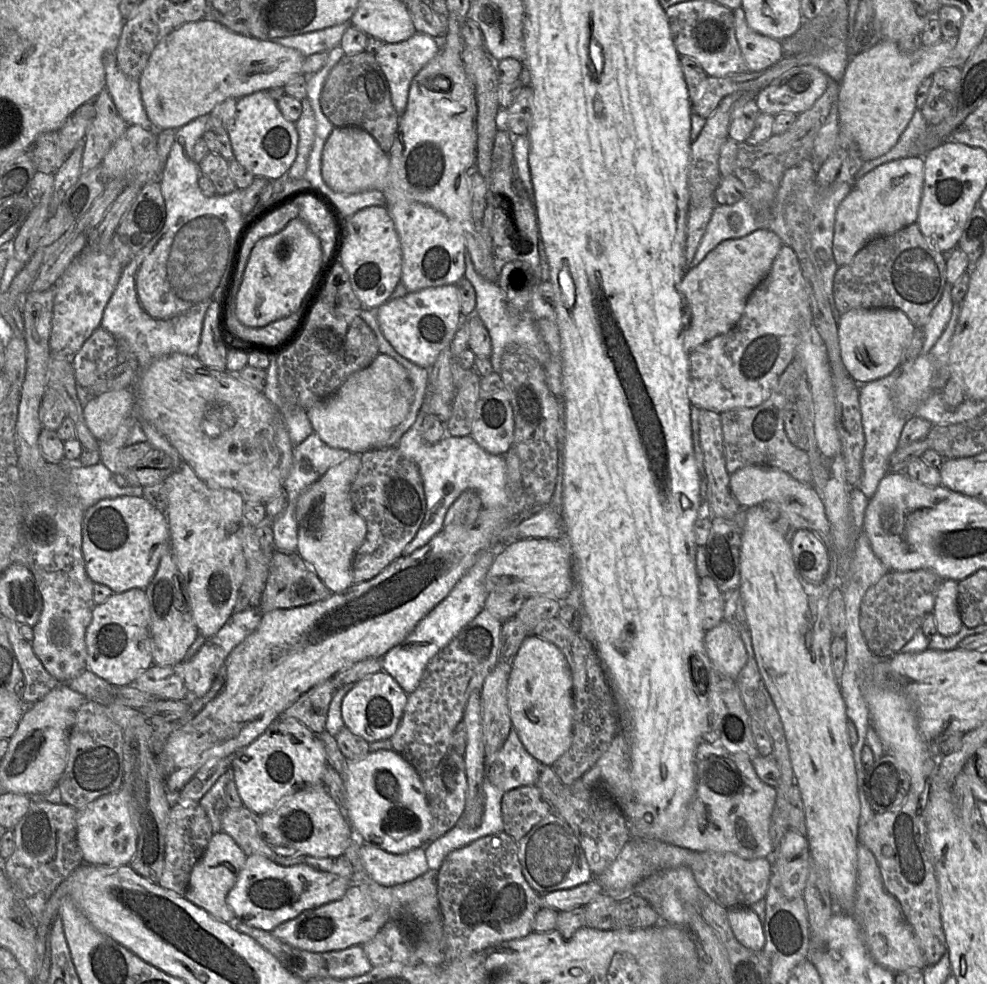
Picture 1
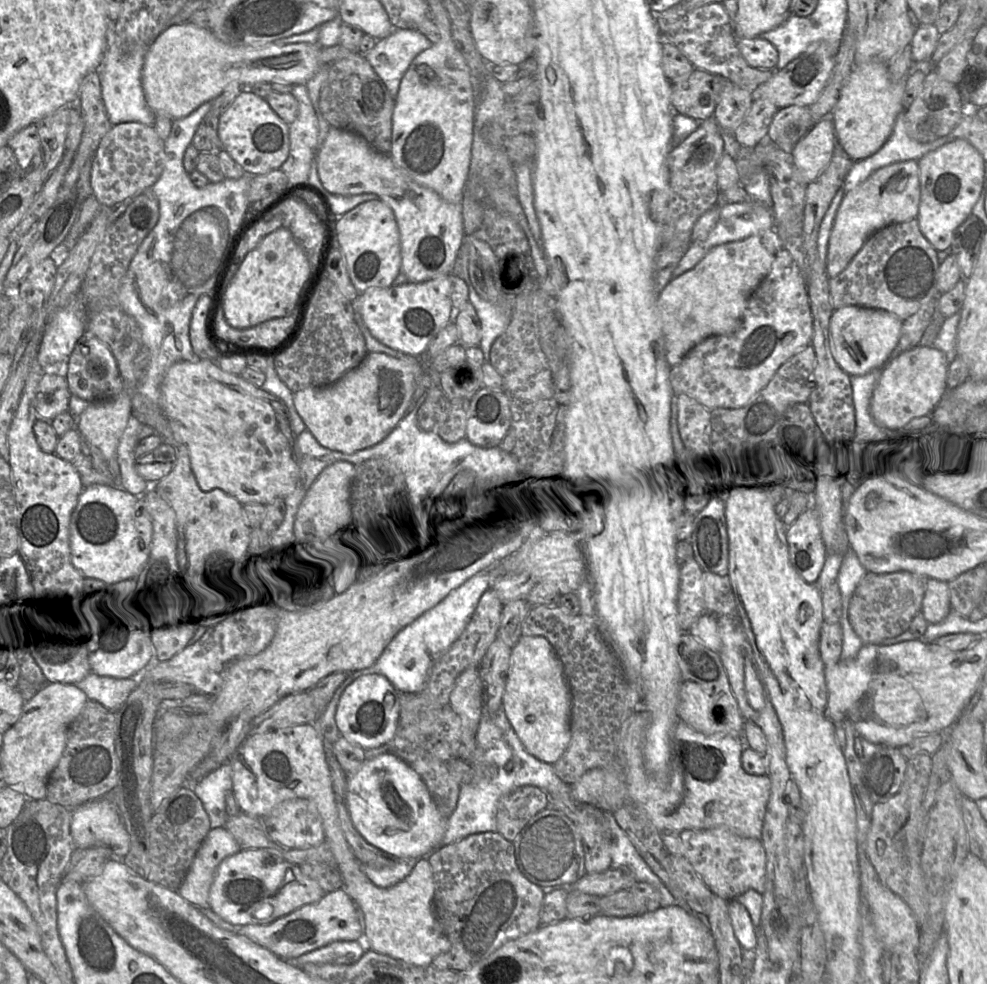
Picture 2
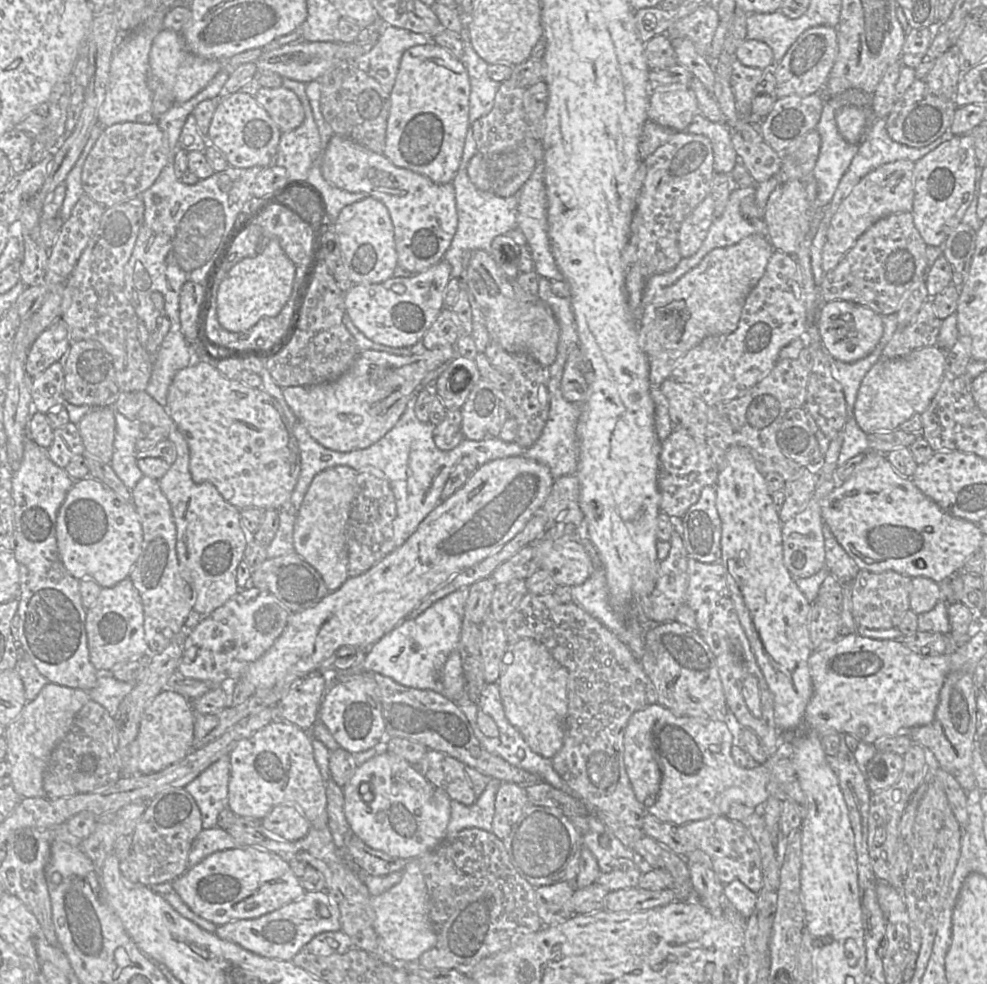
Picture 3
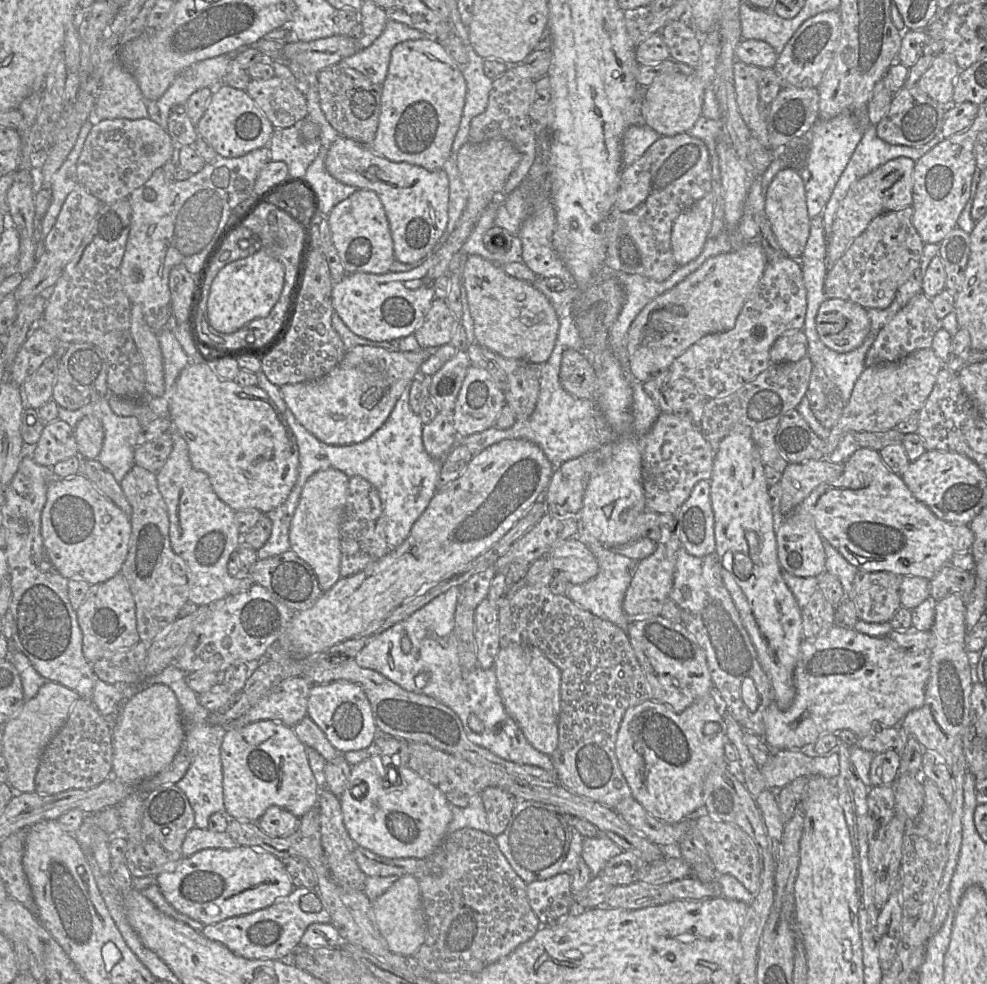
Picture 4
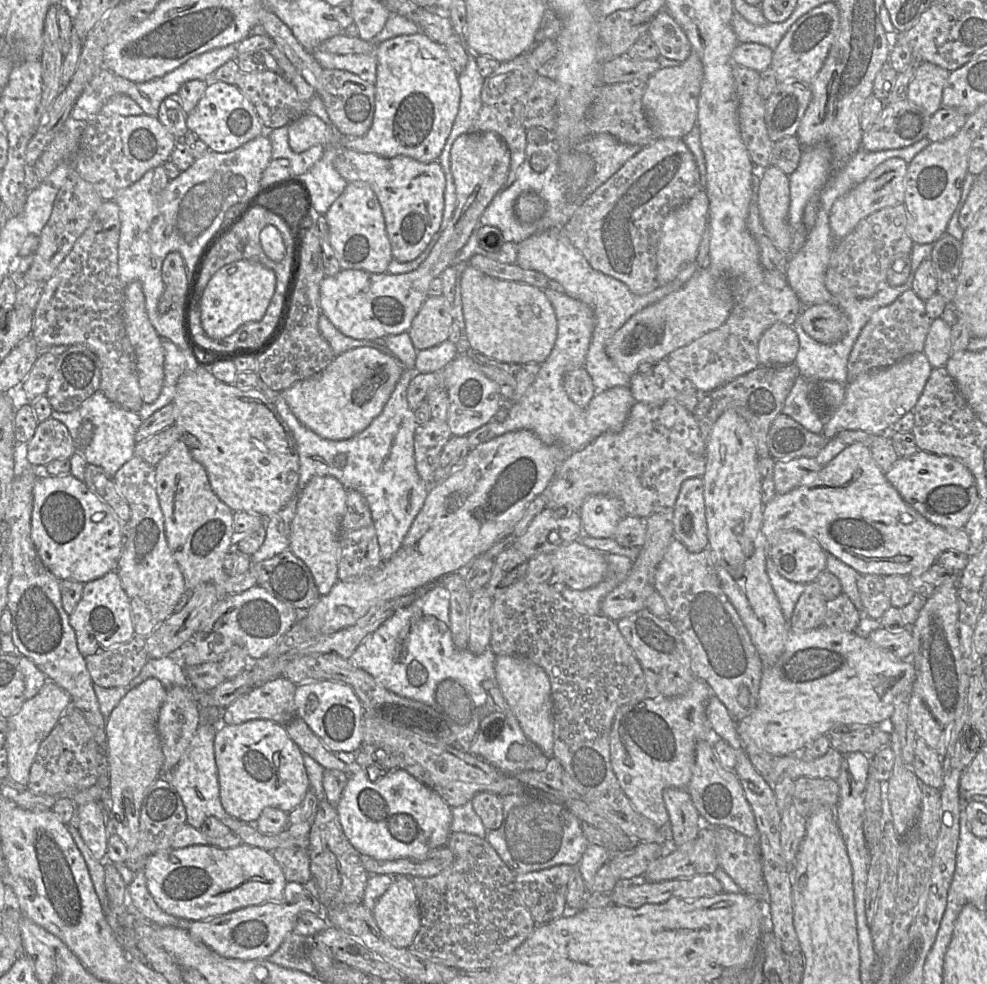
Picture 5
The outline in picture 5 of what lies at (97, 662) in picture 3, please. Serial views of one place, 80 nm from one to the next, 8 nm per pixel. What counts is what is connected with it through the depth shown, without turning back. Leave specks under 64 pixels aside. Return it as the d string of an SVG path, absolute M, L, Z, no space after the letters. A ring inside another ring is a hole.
M116 571L84 584L82 597L69 618L75 631L79 652L89 656L116 645L124 644L135 635L131 618L130 600Z

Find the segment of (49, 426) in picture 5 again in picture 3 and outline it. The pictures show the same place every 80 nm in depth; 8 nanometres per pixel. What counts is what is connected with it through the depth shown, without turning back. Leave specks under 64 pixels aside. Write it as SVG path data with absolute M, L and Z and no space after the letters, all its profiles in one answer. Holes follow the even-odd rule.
M71 422L53 430L53 441L46 450L48 457L61 468L65 468L75 456L82 455L84 451L77 426Z

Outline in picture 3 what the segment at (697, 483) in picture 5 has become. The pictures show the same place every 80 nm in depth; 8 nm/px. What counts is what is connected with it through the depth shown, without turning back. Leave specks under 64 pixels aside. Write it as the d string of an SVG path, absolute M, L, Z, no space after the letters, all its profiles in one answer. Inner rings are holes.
M713 486L702 489L699 500L681 519L682 540L689 557L702 563L721 560L721 521Z

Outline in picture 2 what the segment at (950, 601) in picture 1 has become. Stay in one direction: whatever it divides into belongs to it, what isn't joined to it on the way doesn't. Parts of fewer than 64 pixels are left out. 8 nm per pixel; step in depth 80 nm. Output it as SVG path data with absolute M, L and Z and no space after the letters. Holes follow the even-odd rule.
M928 578L920 613L929 623L939 623L951 610L948 582Z

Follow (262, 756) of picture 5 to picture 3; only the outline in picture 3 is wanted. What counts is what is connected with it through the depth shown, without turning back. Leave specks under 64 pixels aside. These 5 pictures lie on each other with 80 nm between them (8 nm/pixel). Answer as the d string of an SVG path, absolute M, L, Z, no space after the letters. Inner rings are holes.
M274 721L243 739L229 754L230 779L228 783L228 807L237 815L262 820L275 806L286 805L297 808L311 824L325 824L331 839L333 857L341 856L328 826L326 782L314 758L312 740L309 733L288 721Z

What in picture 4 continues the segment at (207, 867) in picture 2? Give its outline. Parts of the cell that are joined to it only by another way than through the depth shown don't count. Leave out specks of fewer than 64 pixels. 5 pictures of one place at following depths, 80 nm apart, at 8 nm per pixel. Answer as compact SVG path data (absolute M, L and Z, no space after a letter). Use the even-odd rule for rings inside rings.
M194 827L183 841L182 855L187 858L203 849L233 849L237 846L239 845L226 831L214 832Z

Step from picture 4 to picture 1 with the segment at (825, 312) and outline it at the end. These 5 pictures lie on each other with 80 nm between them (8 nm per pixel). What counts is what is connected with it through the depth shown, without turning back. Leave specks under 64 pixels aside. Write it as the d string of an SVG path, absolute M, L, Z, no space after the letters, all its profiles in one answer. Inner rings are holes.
M895 308L854 309L840 314L837 321L843 364L857 384L864 384L899 370L915 325Z

